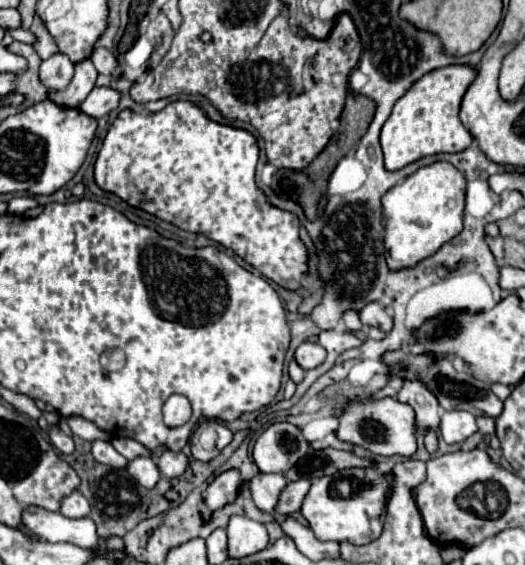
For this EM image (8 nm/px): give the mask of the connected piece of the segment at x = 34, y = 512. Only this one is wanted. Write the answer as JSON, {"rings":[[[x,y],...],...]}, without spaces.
{"rings":[[[28,507],[22,515],[22,525],[36,537],[50,543],[72,543],[78,547],[96,547],[96,525],[90,517],[68,519],[58,511],[46,511],[42,507]]]}

